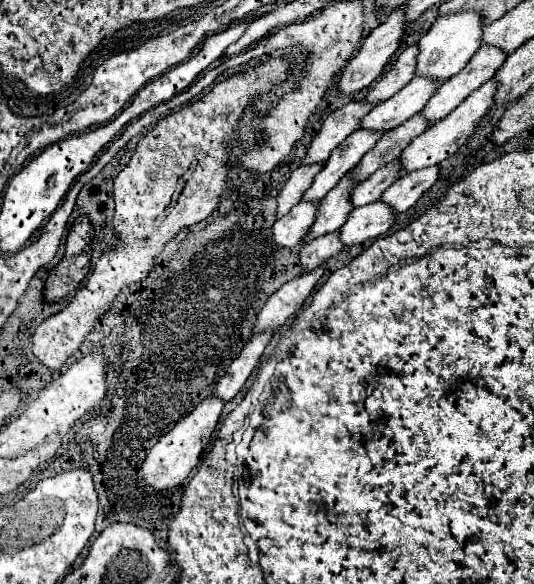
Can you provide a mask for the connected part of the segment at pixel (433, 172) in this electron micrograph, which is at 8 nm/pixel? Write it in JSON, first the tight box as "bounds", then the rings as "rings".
{"bounds":[381,166,439,214],"rings":[[[439,166],[415,170],[413,174],[403,174],[383,192],[381,202],[385,202],[397,214],[407,212],[421,198],[421,194],[435,184],[437,176],[439,176]]]}

